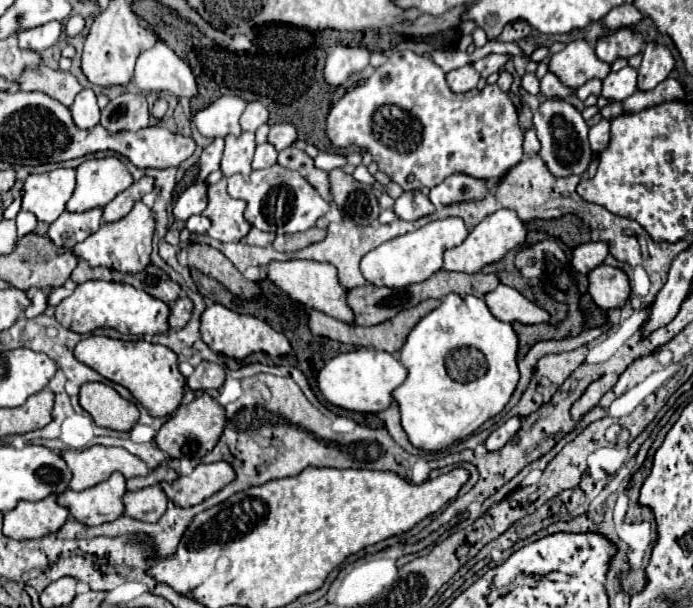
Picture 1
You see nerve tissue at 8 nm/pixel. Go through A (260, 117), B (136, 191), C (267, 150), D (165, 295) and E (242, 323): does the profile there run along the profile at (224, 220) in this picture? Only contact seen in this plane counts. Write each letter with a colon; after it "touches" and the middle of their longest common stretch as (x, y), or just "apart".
A: apart
B: apart
C: apart
D: apart
E: apart

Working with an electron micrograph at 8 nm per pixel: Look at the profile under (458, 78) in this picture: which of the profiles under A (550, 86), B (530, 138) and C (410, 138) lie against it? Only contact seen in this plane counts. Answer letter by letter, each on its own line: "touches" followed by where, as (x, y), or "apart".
A: apart
B: apart
C: touches (455, 91)

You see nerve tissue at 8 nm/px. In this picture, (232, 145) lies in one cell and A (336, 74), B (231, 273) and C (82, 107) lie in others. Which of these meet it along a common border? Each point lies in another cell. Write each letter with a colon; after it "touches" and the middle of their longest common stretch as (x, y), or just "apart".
A: apart
B: apart
C: apart

